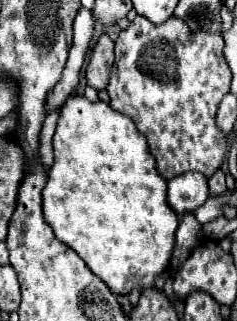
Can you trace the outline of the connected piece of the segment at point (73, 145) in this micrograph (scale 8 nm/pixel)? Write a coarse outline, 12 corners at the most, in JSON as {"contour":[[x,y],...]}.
{"contour":[[59,109],[43,217],[115,295],[153,287],[179,217],[147,139]]}

